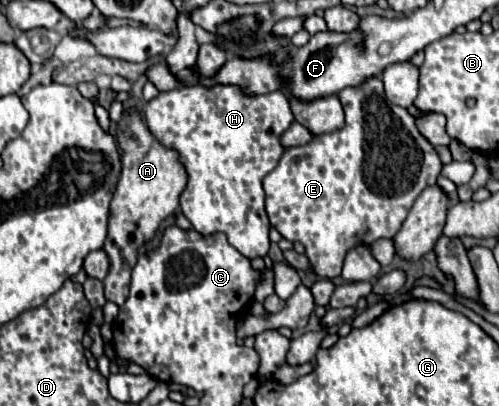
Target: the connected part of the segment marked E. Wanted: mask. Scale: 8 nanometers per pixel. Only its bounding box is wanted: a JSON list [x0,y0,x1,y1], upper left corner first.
[264,76,442,280]

